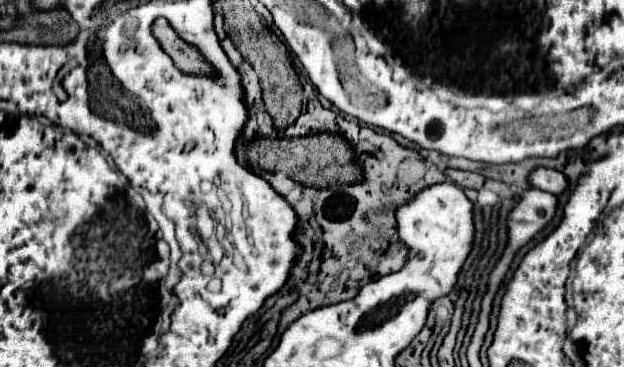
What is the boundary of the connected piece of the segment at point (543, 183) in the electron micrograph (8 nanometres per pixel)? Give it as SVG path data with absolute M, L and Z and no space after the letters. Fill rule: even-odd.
M545 167L533 169L529 173L527 181L533 189L541 189L541 191L547 191L547 193L553 193L553 195L561 195L567 187L567 179L565 179L563 173L559 173L555 169L545 169Z

